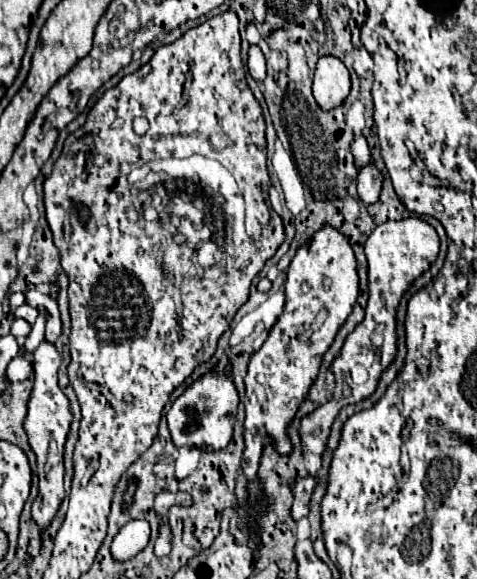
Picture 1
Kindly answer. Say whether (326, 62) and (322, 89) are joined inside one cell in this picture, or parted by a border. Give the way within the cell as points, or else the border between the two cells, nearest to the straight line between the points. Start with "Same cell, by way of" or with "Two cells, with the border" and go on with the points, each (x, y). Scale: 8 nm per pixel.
Same cell, by way of (329, 76)

